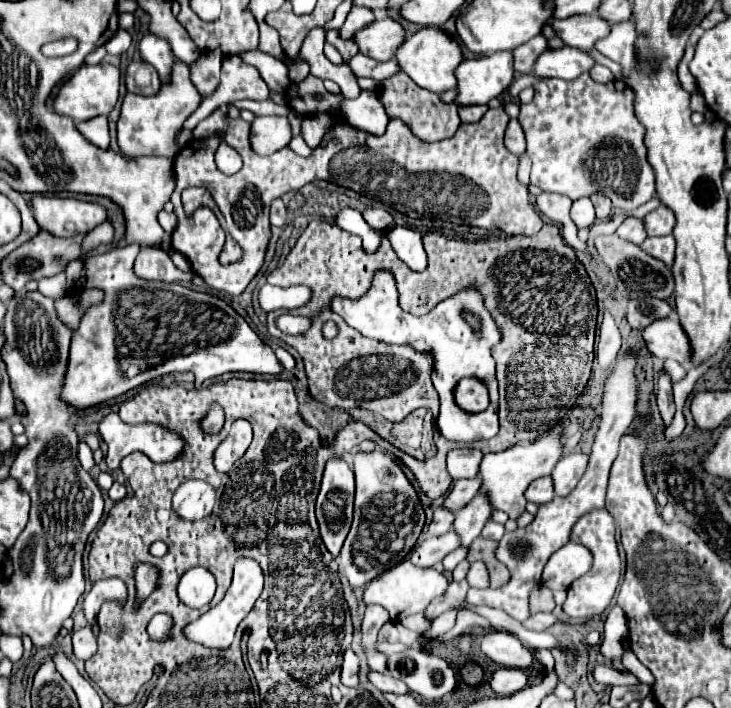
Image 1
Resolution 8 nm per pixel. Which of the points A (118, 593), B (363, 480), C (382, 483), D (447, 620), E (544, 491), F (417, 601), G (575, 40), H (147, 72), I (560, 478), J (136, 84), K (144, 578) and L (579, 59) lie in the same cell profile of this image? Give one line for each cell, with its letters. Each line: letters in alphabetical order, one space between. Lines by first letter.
A
B C
D
E
F
G
H J
I
K
L

